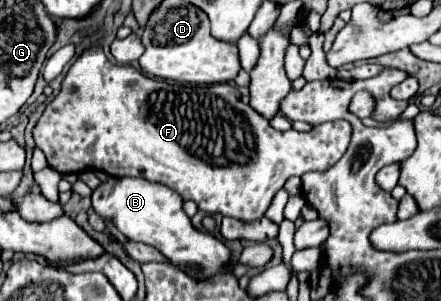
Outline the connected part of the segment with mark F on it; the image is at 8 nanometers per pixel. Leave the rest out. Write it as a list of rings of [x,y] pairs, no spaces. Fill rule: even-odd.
[[[93,48],[71,66],[61,92],[45,108],[33,128],[33,136],[37,146],[45,150],[49,166],[61,174],[79,174],[95,168],[113,178],[145,178],[169,186],[183,200],[193,200],[205,214],[255,220],[267,212],[273,196],[283,188],[289,176],[331,168],[349,146],[351,124],[335,120],[319,124],[311,132],[277,132],[269,126],[267,118],[257,114],[249,104],[243,104],[239,90],[227,82],[211,86],[183,86],[153,80],[131,66],[111,64],[101,48]]]

